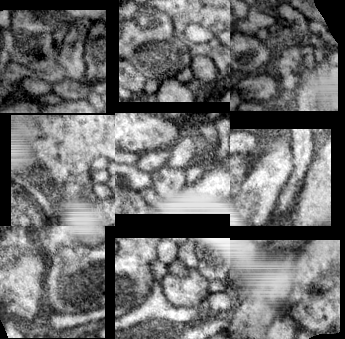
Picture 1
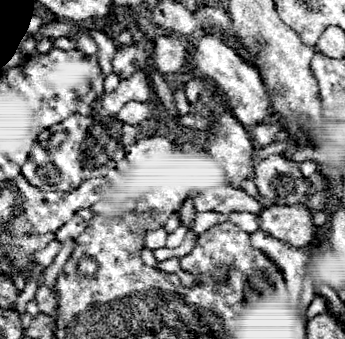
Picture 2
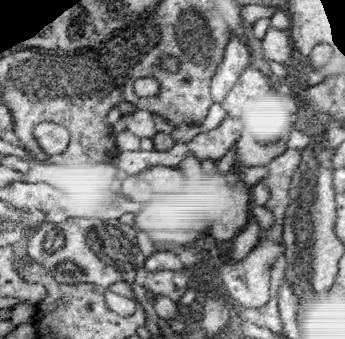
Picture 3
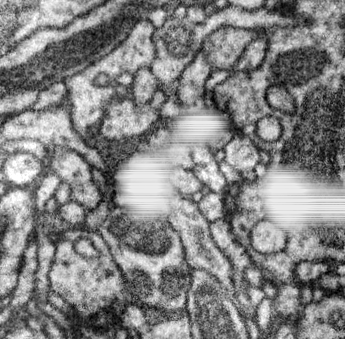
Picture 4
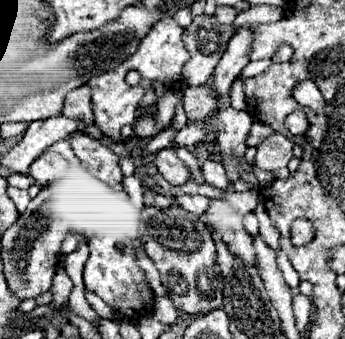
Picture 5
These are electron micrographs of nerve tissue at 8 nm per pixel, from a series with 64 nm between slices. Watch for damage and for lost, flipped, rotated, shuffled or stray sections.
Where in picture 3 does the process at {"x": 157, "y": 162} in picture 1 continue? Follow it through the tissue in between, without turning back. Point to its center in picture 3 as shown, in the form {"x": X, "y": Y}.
{"x": 162, "y": 141}

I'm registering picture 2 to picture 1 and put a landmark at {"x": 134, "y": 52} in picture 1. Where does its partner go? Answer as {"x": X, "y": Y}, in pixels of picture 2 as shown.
{"x": 81, "y": 170}

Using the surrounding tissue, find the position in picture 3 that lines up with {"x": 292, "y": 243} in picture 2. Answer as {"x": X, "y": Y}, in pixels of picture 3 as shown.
{"x": 252, "y": 79}

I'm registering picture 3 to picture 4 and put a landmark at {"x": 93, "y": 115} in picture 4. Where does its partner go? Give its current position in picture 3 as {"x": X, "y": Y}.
{"x": 238, "y": 239}

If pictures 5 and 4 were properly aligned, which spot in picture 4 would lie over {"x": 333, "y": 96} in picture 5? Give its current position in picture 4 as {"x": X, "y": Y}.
{"x": 303, "y": 102}

